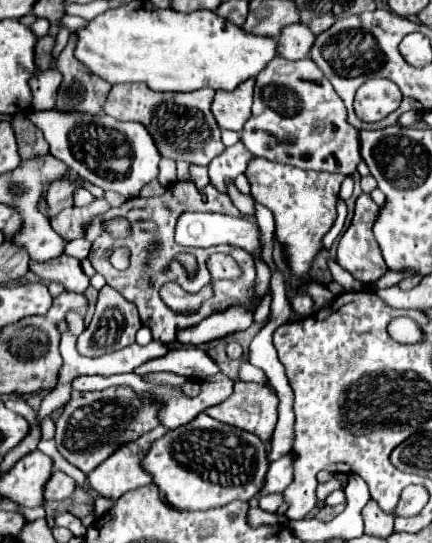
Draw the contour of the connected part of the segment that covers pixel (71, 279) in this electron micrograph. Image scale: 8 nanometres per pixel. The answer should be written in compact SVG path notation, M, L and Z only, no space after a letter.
M62 255L60 259L52 263L32 263L30 261L30 271L34 271L38 277L46 281L56 281L66 287L66 291L74 293L84 293L90 285L90 279L84 275L80 261L70 255Z

